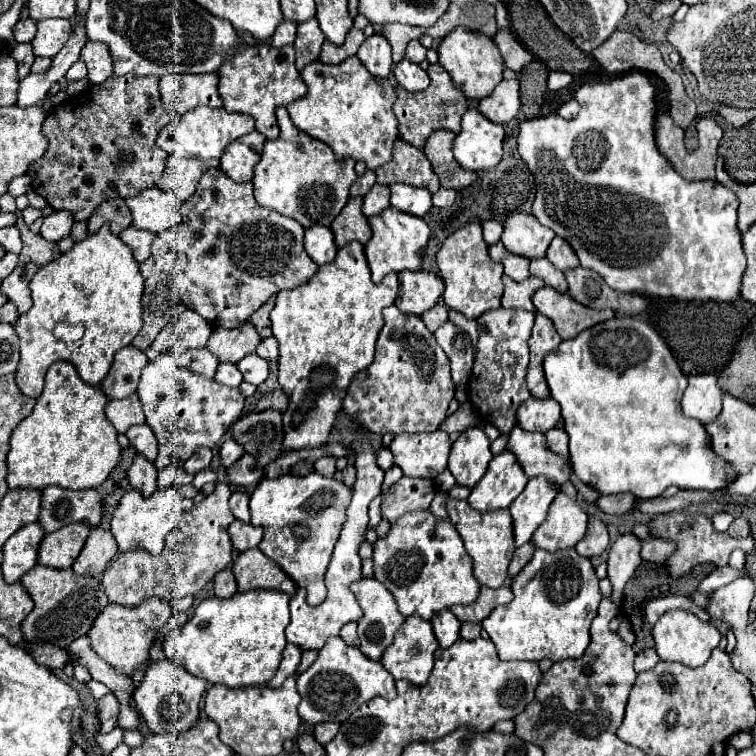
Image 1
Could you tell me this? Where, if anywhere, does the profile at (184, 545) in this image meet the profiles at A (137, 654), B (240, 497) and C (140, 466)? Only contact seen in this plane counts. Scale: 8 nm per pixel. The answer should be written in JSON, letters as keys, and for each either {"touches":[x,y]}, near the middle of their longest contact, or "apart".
{"A":{"touches":[141,603]},"B":{"touches":[229,505]},"C":"apart"}

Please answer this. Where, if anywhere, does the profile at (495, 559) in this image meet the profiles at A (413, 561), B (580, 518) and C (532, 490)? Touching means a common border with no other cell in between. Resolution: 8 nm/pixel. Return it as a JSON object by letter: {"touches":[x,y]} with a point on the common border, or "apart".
{"A":{"touches":[466,551]},"B":"apart","C":{"touches":[512,527]}}

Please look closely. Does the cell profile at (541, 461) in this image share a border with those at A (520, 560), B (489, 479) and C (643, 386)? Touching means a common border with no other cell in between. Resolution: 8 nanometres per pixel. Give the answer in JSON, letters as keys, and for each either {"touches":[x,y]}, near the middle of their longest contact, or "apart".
{"A":"apart","B":{"touches":[518,462]},"C":{"touches":[570,462]}}

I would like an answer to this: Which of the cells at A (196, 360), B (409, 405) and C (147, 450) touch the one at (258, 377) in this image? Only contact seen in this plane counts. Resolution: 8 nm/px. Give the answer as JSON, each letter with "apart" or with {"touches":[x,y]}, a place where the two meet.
{"A":"apart","B":"apart","C":"apart"}

